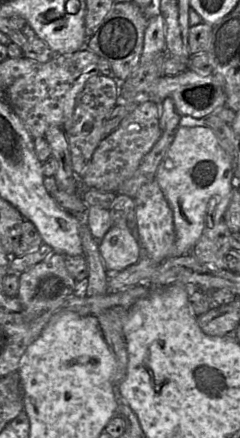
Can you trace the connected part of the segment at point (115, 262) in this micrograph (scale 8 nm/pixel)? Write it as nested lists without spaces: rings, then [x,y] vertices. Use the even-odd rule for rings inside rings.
[[[112,226],[99,241],[99,252],[106,271],[121,271],[140,259],[139,247],[132,234]]]

